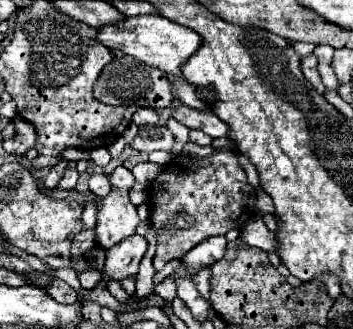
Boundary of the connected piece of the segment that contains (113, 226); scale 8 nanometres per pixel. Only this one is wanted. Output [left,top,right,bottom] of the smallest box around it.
[95,166,139,248]

